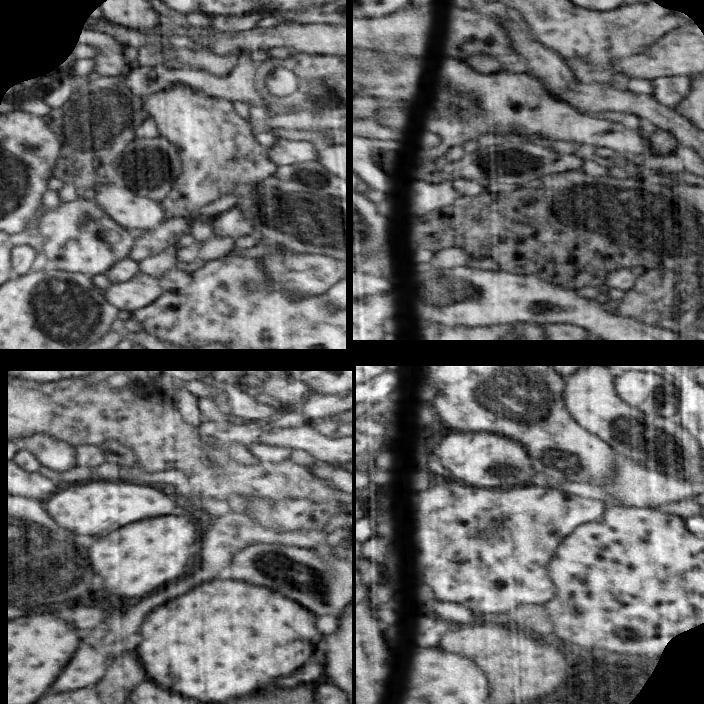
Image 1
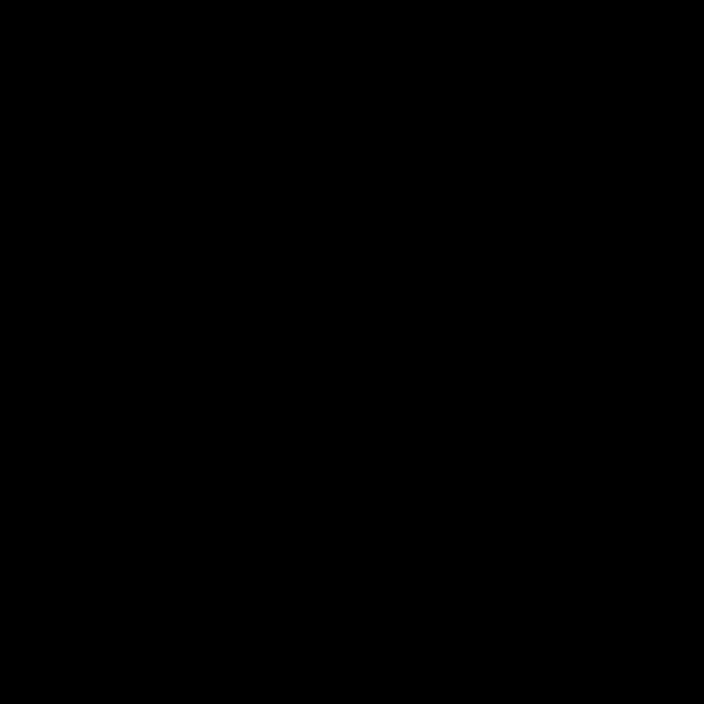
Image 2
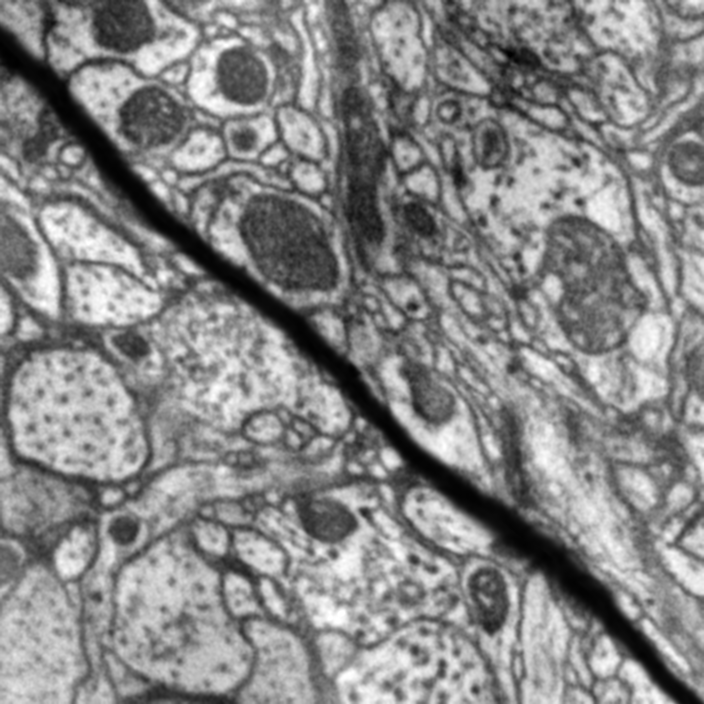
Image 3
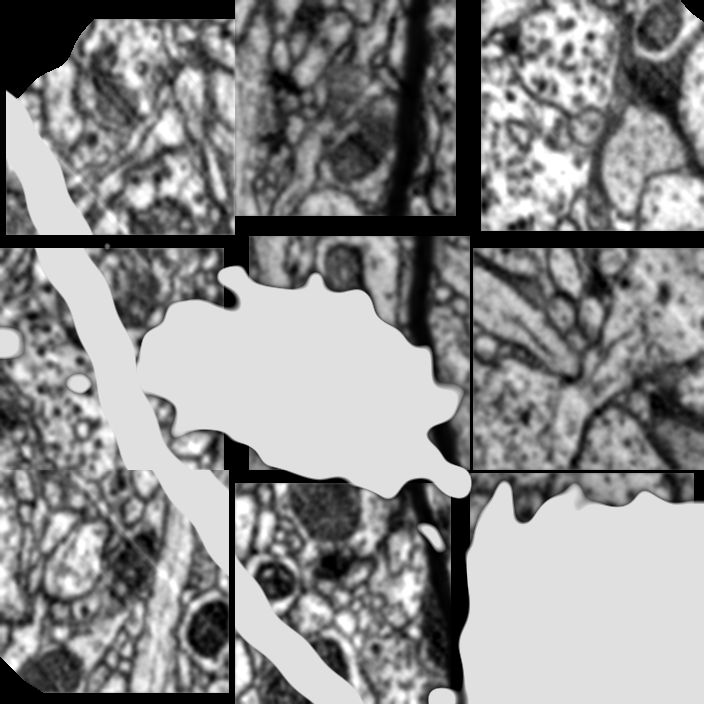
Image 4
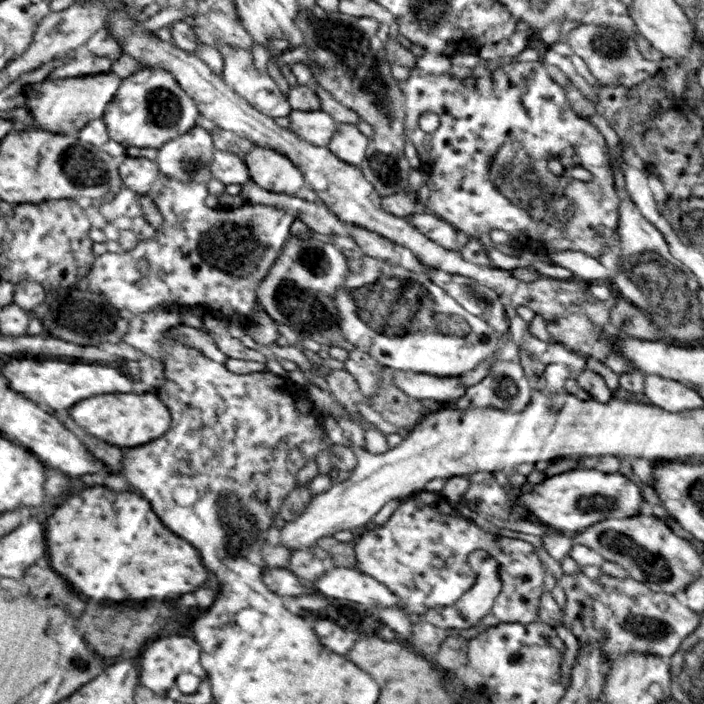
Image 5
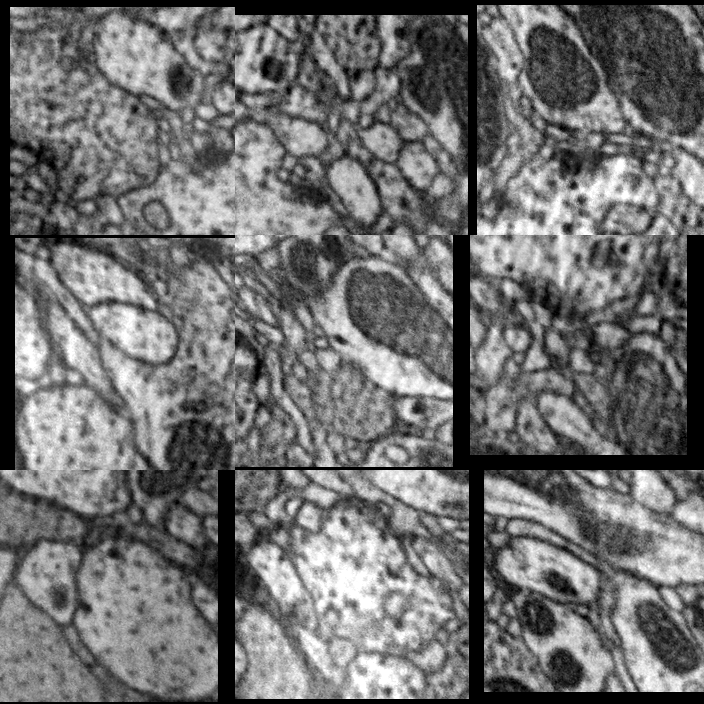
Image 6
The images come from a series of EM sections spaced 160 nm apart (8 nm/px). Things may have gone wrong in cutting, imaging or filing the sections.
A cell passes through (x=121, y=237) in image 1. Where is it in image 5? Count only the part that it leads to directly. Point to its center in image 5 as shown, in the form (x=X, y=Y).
(x=150, y=109)

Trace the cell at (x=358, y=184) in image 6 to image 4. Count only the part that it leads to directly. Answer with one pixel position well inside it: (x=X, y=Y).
(x=239, y=515)

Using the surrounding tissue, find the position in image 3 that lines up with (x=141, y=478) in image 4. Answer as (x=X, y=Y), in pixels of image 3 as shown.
(x=401, y=137)

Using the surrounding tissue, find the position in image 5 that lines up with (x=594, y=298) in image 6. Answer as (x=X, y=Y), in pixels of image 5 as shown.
(x=577, y=218)

